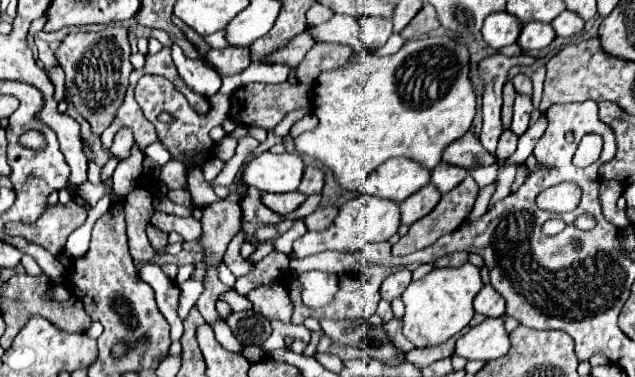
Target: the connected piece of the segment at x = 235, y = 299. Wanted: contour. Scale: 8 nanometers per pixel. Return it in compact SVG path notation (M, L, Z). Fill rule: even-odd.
M227 290L227 292L223 292L223 294L219 296L219 300L227 302L227 304L233 308L233 312L241 312L241 310L249 310L249 308L251 308L251 302L247 300L247 296L237 294L235 290Z

